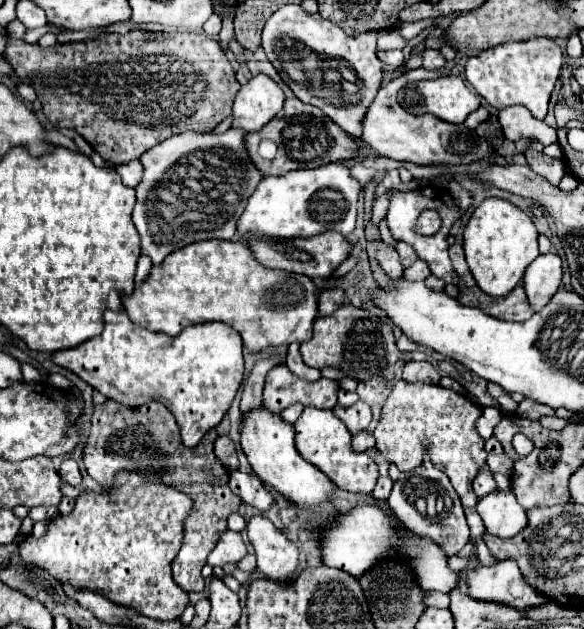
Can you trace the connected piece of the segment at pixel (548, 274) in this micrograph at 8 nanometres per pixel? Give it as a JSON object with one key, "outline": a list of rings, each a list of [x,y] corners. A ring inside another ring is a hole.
{"outline":[[[552,252],[540,254],[526,268],[522,284],[534,312],[538,312],[542,306],[548,304],[548,300],[556,294],[560,282],[562,282],[562,260],[558,254]]]}

